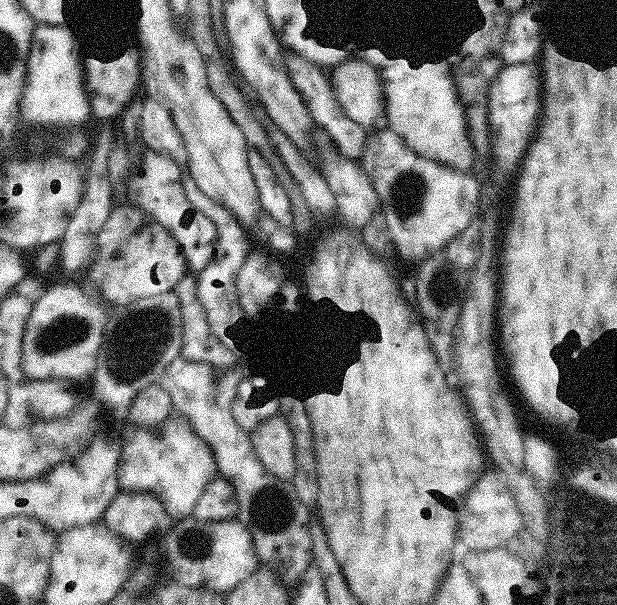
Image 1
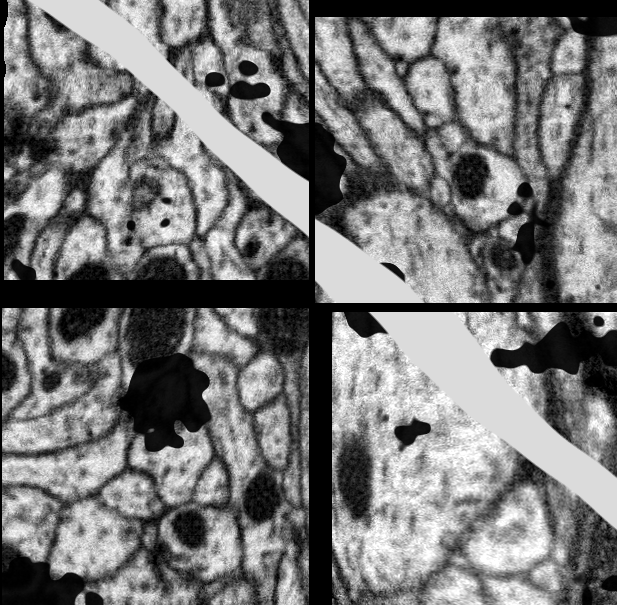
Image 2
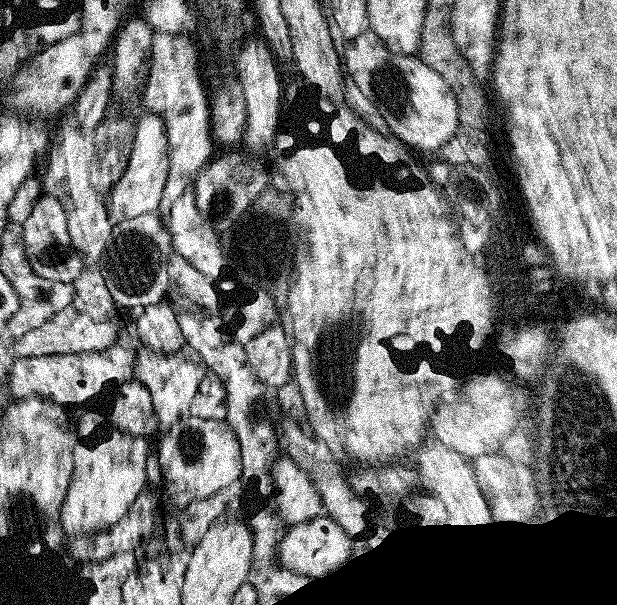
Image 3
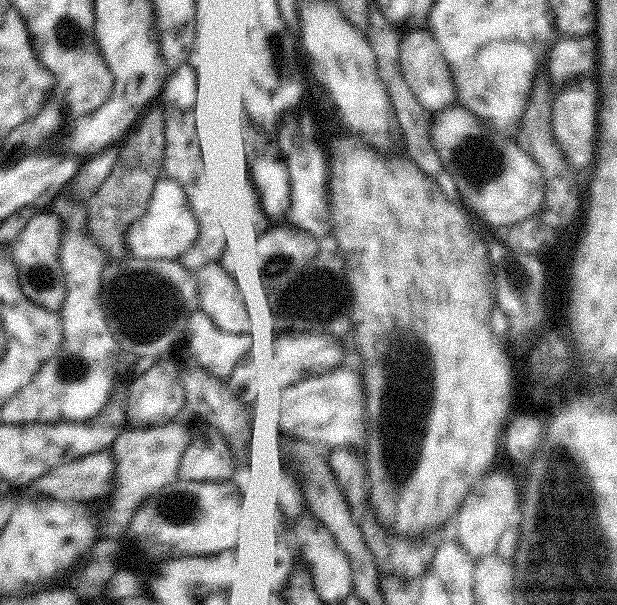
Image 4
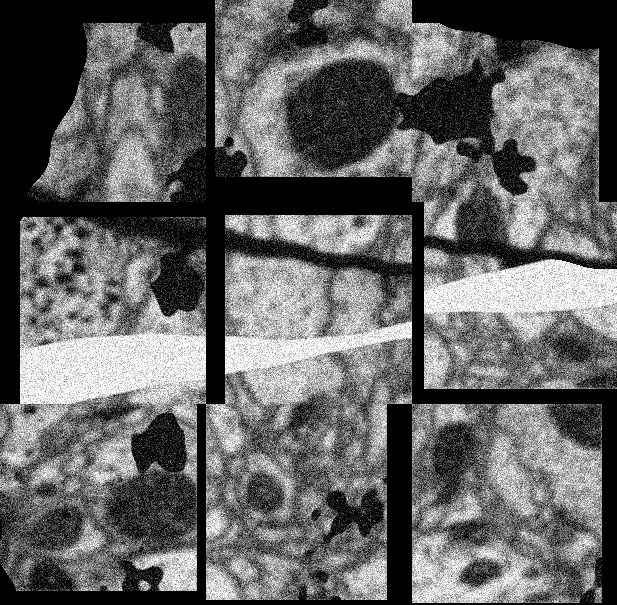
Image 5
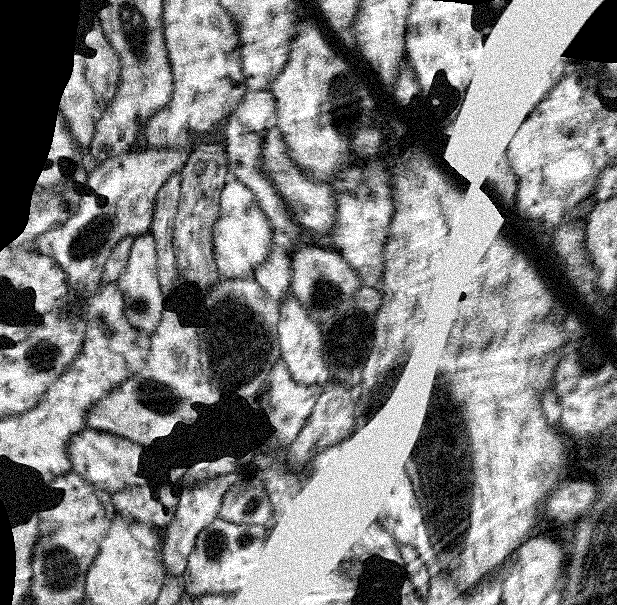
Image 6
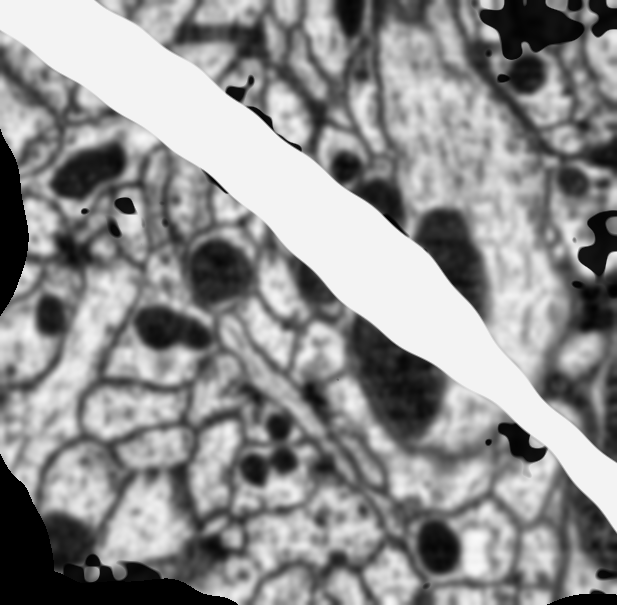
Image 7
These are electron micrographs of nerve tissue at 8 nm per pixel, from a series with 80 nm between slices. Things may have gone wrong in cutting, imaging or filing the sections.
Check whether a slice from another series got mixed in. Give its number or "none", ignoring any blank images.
5

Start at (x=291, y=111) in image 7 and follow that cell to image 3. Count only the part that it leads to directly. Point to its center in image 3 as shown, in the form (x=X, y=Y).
(x=140, y=188)

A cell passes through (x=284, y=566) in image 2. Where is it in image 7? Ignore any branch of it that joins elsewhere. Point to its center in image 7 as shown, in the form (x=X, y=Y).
(x=342, y=523)

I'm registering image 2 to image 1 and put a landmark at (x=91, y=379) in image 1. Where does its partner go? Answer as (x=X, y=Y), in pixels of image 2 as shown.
(x=112, y=371)

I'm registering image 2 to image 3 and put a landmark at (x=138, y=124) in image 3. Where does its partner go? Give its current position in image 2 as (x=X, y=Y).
(x=170, y=172)

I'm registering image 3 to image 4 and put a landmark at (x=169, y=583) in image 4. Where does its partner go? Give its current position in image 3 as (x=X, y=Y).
(x=184, y=528)

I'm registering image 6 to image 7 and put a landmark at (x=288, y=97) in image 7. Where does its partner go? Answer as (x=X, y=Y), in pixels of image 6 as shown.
(x=248, y=192)

